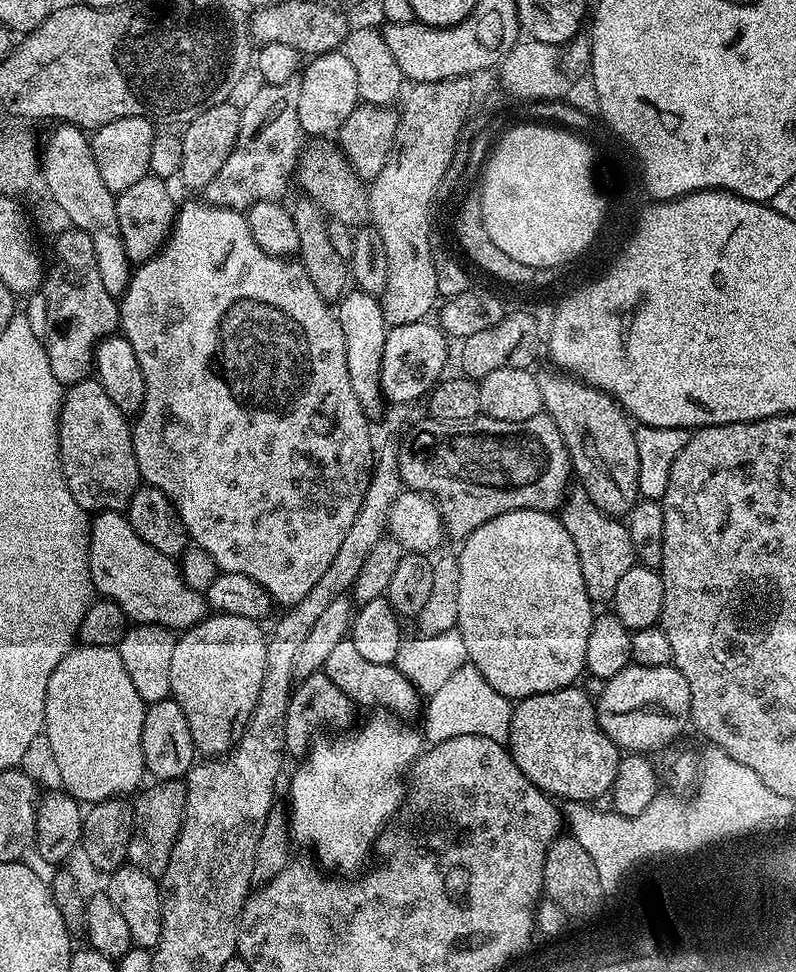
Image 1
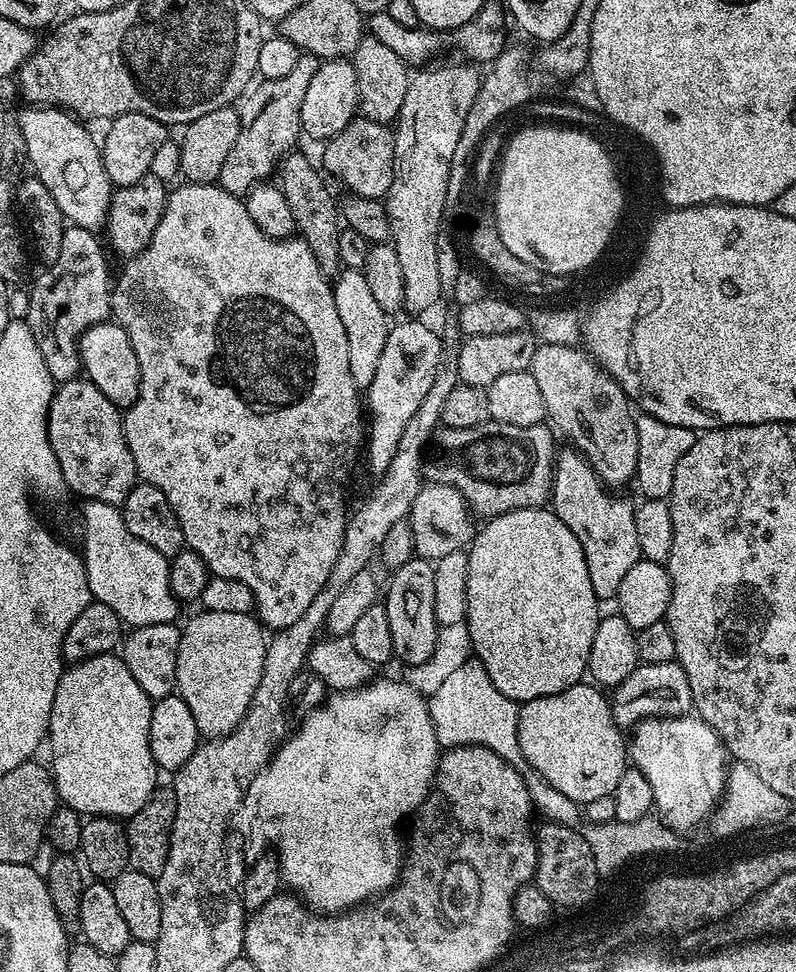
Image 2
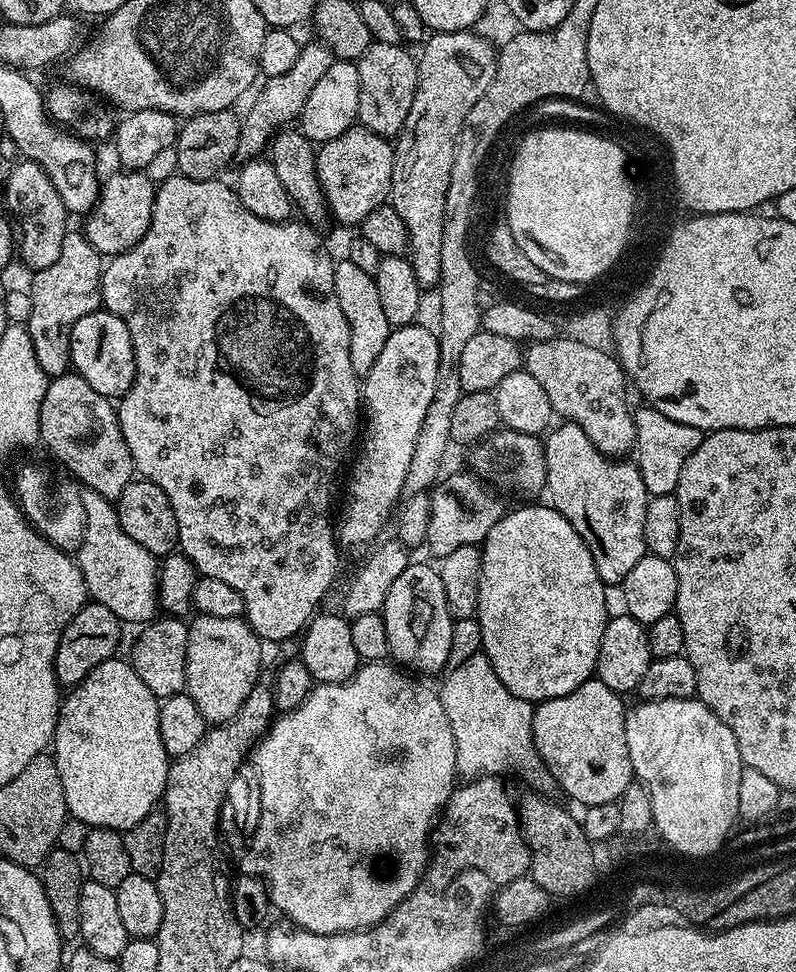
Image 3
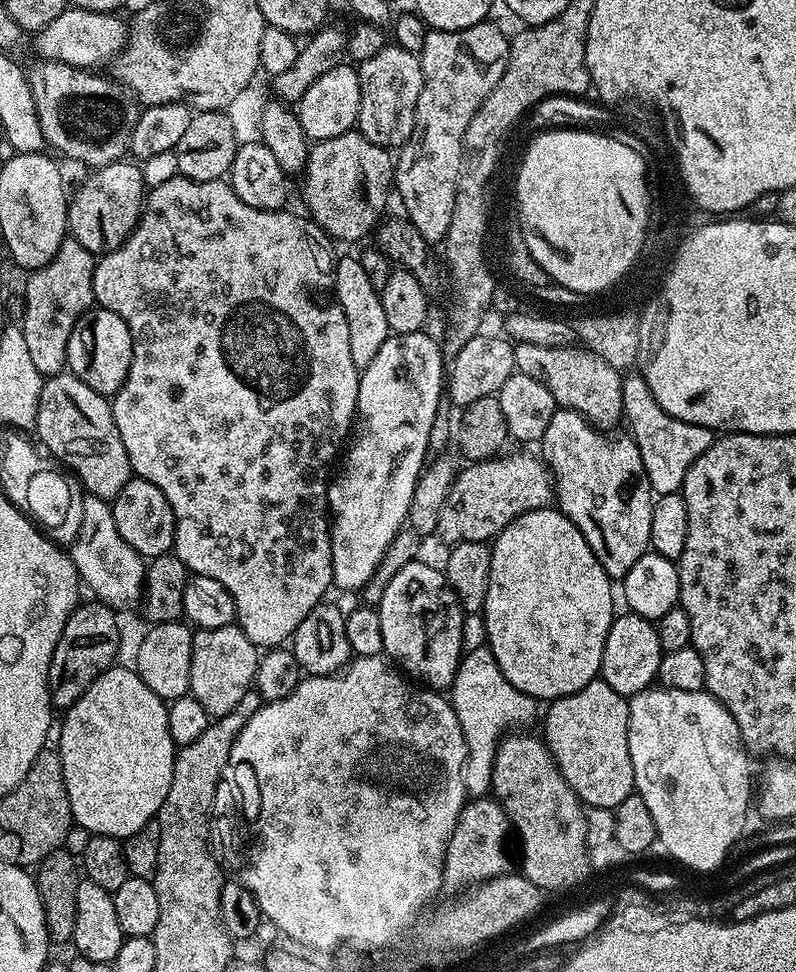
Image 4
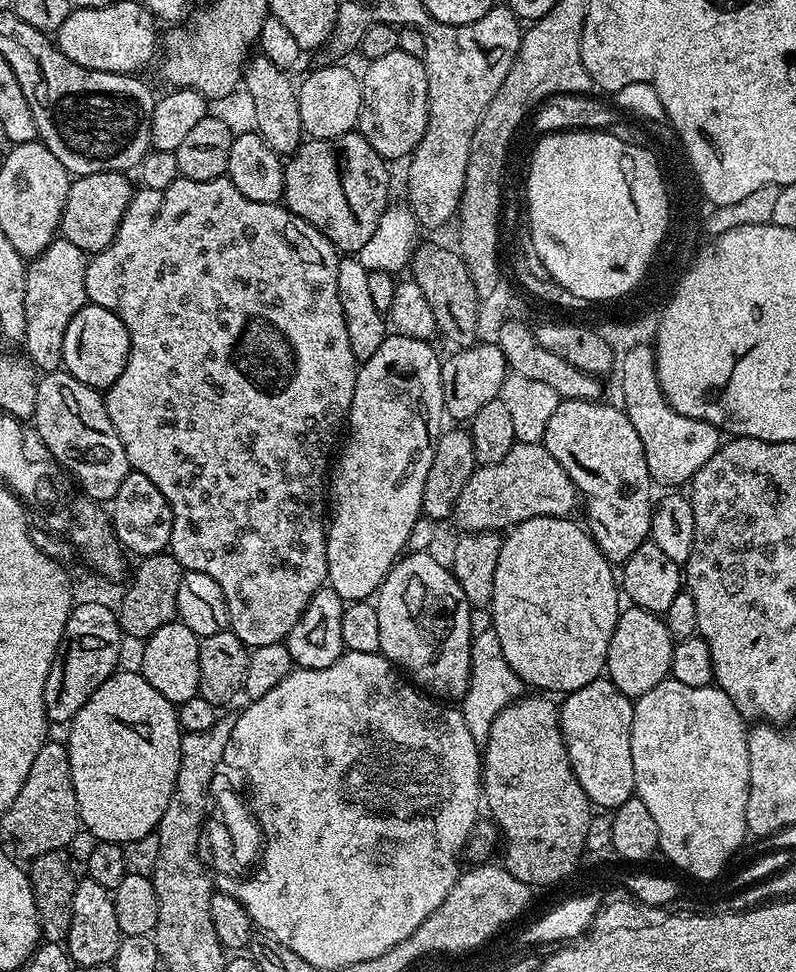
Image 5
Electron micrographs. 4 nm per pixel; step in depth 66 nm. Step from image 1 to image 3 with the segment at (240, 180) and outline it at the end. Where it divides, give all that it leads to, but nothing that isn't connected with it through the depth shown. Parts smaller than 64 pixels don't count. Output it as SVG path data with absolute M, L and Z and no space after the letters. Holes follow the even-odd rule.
M313 42L305 43L300 49L294 66L286 70L286 74L267 77L264 89L256 96L256 101L248 108L248 114L244 114L241 126L238 146L236 147L236 156L241 161L247 162L253 158L259 157L260 152L269 147L270 141L281 128L291 125L299 117L300 111L306 106L306 98L310 98L310 90L322 79L322 74L330 70L333 62L331 48L327 44Z

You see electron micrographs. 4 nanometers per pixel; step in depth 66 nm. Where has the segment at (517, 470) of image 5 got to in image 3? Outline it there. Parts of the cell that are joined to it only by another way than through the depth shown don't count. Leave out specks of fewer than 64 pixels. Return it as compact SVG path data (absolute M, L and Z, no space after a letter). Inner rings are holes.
M471 471L456 472L446 480L437 483L430 492L431 516L426 544L432 547L436 558L450 554L450 550L458 550L458 546L483 545L486 534L494 530L506 511L506 505L499 500L501 497Z

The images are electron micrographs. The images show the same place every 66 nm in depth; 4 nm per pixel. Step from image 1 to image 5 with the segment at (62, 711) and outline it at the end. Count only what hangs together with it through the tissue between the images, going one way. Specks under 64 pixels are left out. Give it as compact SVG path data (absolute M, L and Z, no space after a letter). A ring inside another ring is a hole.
M117 670L86 698L86 706L74 714L66 731L70 778L74 778L80 822L86 831L94 834L97 841L121 846L156 832L162 814L166 814L166 806L170 806L170 794L174 794L178 778L182 729L177 705L162 698L139 671Z

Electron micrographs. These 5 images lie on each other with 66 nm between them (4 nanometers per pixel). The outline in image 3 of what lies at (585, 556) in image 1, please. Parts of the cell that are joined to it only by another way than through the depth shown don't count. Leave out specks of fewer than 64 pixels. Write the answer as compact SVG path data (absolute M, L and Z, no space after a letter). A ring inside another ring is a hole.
M557 423L543 437L542 443L546 458L546 496L549 496L547 499L551 507L558 509L562 518L566 518L566 522L570 522L574 530L578 530L582 542L586 542L594 558L594 570L598 570L598 578L602 578L605 586L623 585L626 574L630 574L634 565L648 552L644 527L646 506L650 497L646 490L646 482L642 482L642 474L636 469L635 463L627 459L602 455L594 446L594 442L586 438L582 426L577 424Z

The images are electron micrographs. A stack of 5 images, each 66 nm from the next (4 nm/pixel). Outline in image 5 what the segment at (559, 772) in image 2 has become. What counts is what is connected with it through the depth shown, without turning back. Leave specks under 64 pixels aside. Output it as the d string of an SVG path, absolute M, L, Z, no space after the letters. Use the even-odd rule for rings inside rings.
M607 678L567 693L563 700L559 705L560 729L582 790L586 790L597 809L614 810L622 806L622 802L633 799L636 791L634 758L630 758L633 701L619 692Z

